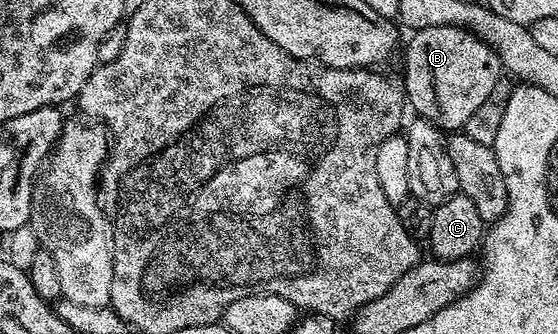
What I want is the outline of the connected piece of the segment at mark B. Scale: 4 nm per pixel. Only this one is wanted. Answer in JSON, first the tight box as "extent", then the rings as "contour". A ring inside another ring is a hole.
{"extent":[404,26,504,132],"contour":[[[433,26],[432,28],[424,28],[423,30],[415,30],[409,35],[410,43],[405,43],[404,54],[406,50],[406,78],[404,77],[404,93],[408,99],[409,105],[414,106],[413,113],[419,118],[426,118],[430,122],[435,122],[439,130],[443,132],[461,131],[462,125],[468,120],[468,116],[472,116],[472,112],[476,112],[476,108],[480,108],[480,104],[484,104],[484,100],[488,100],[488,96],[492,96],[494,91],[499,89],[501,78],[504,78],[502,69],[502,61],[498,53],[494,51],[484,40],[480,40],[475,36],[472,30],[464,30],[460,26]]]}

